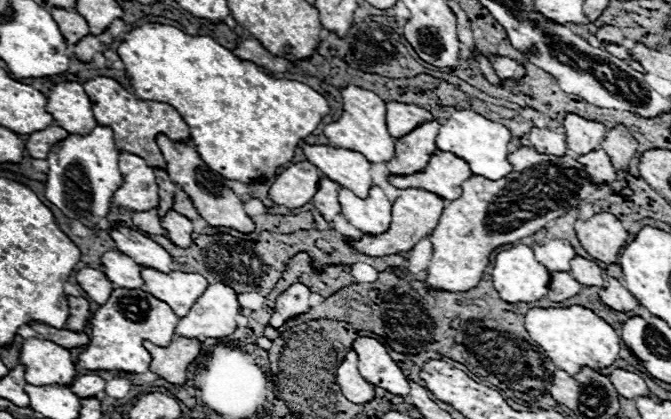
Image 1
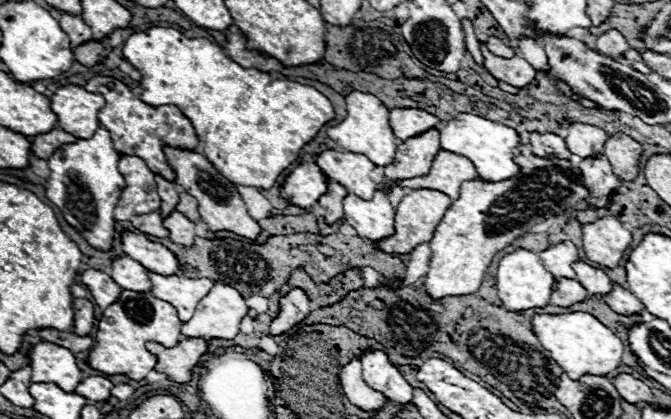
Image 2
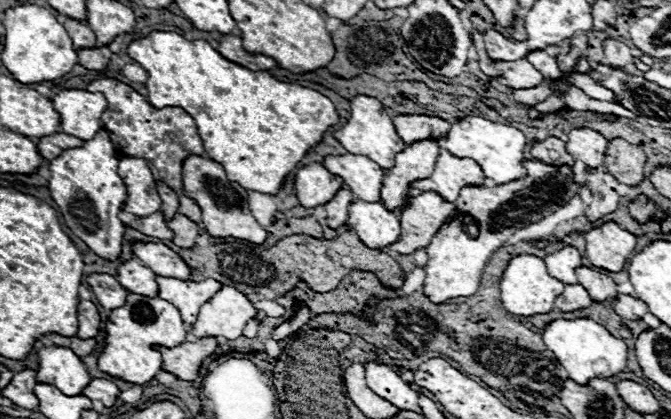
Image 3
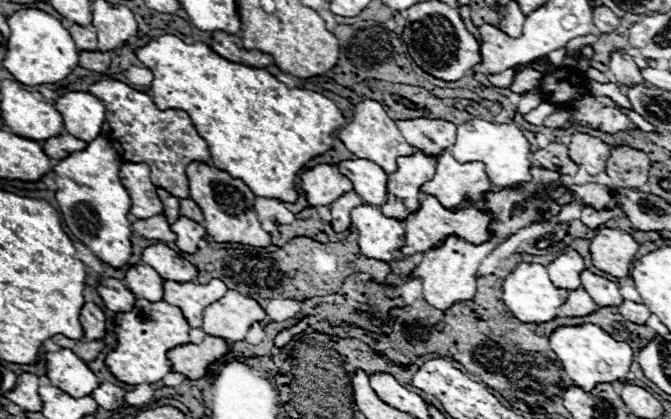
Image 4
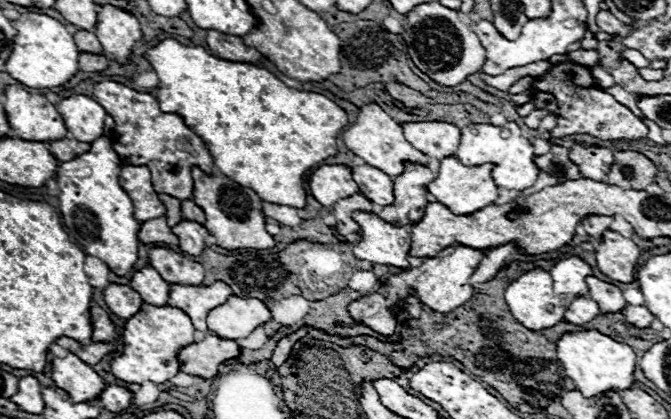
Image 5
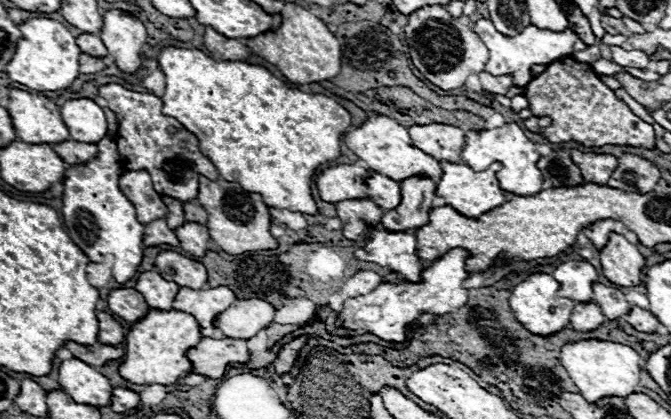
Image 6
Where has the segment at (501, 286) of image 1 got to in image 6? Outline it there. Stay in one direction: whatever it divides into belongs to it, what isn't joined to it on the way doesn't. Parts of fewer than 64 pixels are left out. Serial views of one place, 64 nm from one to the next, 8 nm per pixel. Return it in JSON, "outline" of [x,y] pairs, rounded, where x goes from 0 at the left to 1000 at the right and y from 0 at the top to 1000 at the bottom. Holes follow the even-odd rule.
{"outline":[[[799,649],[766,683],[757,721],[760,721],[760,735],[769,754],[769,764],[778,778],[784,778],[787,792],[802,797],[802,802],[817,802],[817,797],[832,792],[835,783],[841,783],[846,773],[855,721],[849,711],[832,706],[829,692],[832,692],[832,673],[820,654],[811,654],[811,649]]]}

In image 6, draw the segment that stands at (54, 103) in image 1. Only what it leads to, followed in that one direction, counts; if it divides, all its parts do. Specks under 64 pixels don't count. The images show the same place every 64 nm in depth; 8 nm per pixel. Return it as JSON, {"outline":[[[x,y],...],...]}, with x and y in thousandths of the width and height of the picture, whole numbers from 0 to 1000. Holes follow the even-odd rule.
{"outline":[[[134,234],[98,239],[89,253],[89,272],[104,325],[113,339],[143,344],[158,325],[158,277],[155,263]]]}

